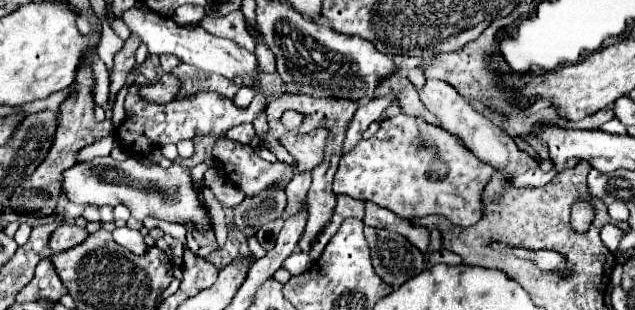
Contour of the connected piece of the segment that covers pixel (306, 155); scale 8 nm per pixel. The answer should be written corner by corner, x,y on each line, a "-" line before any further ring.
280,120
270,122
270,134
296,158
298,172
310,172
324,160
324,148
328,140
328,130
316,128
310,134
294,134
282,126

